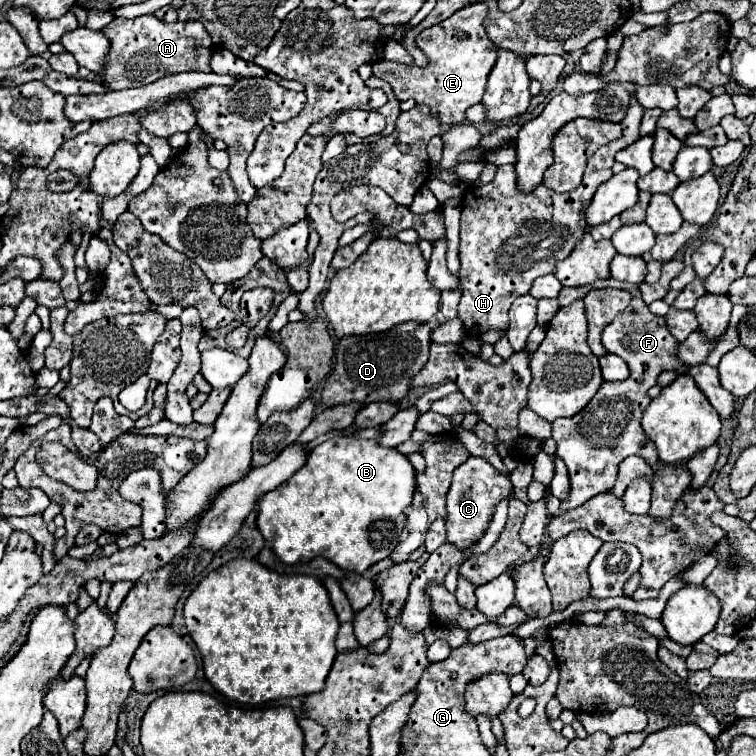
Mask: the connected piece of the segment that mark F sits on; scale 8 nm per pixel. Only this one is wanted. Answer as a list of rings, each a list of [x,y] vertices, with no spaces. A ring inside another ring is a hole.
[[[640,291],[634,293],[630,305],[606,325],[602,333],[602,345],[608,353],[620,355],[630,365],[630,377],[626,381],[602,383],[592,401],[576,417],[560,417],[552,421],[552,439],[556,441],[556,455],[564,459],[570,473],[570,493],[560,503],[562,511],[584,505],[590,497],[610,491],[616,483],[618,465],[630,455],[640,455],[650,467],[658,465],[656,445],[644,435],[640,427],[642,411],[648,407],[648,389],[656,385],[662,371],[672,371],[682,363],[676,357],[678,341],[672,339],[664,317],[652,315],[648,305],[640,299]]]

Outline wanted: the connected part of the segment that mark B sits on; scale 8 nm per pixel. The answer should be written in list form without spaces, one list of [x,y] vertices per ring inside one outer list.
[[[338,437],[314,447],[302,469],[258,501],[256,525],[268,547],[284,563],[306,563],[314,557],[324,557],[346,573],[366,573],[374,563],[390,557],[394,551],[406,521],[404,509],[412,505],[414,491],[416,471],[406,455],[382,447],[376,439]]]

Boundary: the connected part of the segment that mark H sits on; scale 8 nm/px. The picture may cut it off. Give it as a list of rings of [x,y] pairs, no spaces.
[[[632,97],[632,107],[624,117],[624,135],[604,145],[588,159],[584,179],[576,191],[560,195],[540,183],[532,193],[518,189],[514,165],[500,165],[496,177],[488,185],[472,185],[464,191],[460,221],[460,281],[462,299],[458,317],[468,335],[482,335],[488,329],[508,327],[508,309],[514,299],[526,295],[536,277],[554,271],[556,263],[566,259],[586,233],[584,211],[590,205],[600,183],[612,177],[614,155],[632,145],[640,133],[644,109]]]

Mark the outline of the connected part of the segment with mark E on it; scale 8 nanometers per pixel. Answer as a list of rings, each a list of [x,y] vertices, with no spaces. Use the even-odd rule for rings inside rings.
[[[478,3],[456,11],[456,15],[448,17],[444,23],[424,29],[418,35],[416,43],[430,59],[426,69],[420,69],[416,65],[396,65],[380,61],[372,65],[374,73],[378,73],[376,77],[390,83],[398,101],[414,97],[418,103],[428,105],[432,115],[436,115],[442,123],[448,125],[464,123],[466,109],[480,103],[488,81],[488,73],[492,71],[498,59],[498,49],[484,31],[482,25],[484,17],[486,17],[486,5]]]

